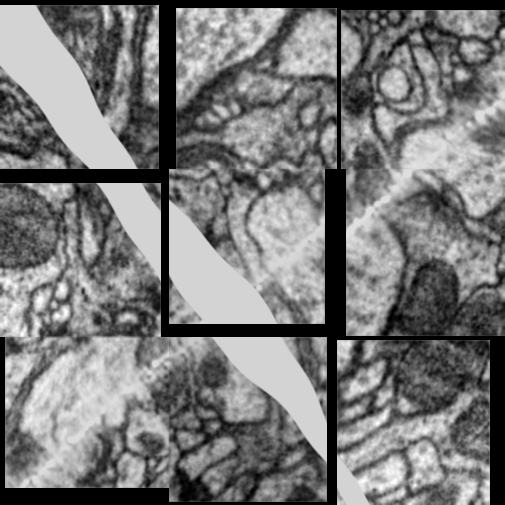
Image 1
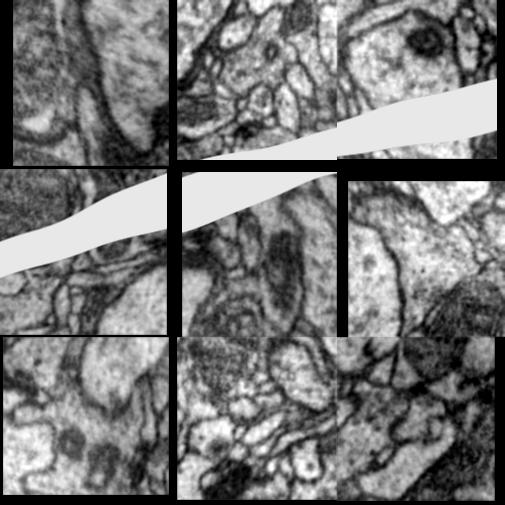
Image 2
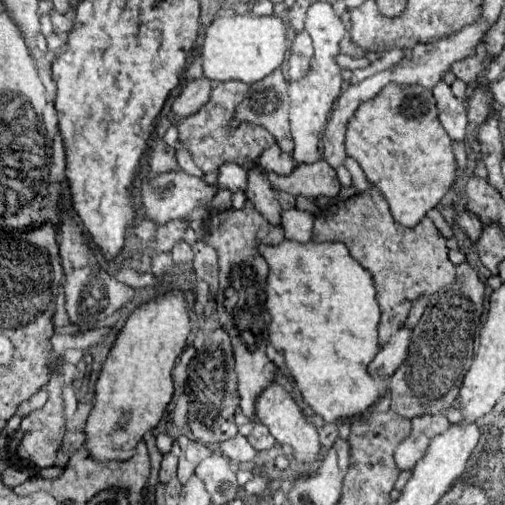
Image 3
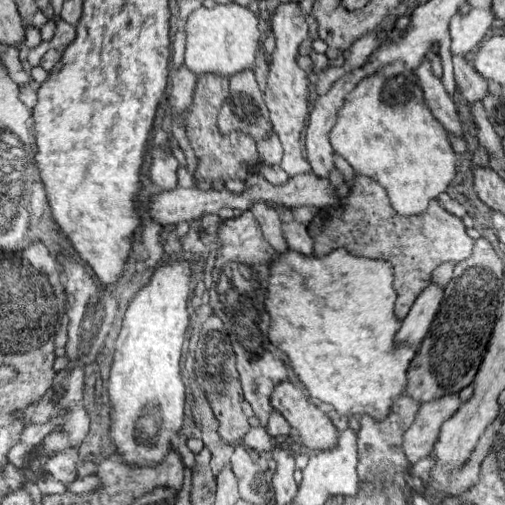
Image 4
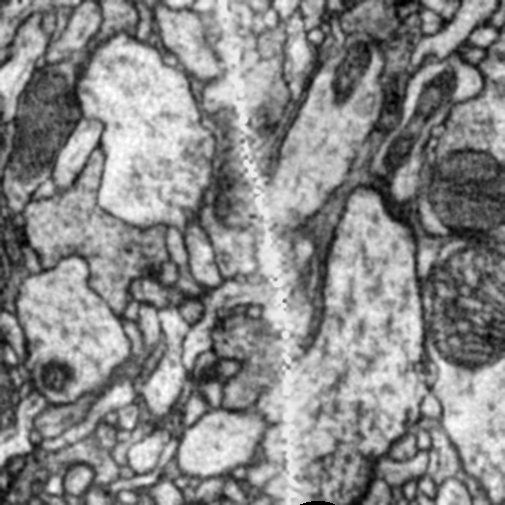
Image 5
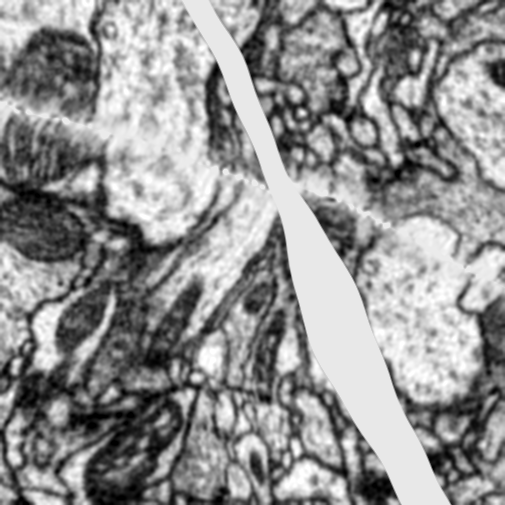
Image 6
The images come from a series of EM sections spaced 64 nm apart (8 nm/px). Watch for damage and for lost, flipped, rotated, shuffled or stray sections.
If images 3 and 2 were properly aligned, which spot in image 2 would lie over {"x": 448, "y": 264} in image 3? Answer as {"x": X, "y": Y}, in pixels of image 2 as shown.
{"x": 476, "y": 260}

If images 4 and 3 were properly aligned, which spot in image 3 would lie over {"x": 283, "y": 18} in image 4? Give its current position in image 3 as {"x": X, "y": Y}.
{"x": 320, "y": 18}

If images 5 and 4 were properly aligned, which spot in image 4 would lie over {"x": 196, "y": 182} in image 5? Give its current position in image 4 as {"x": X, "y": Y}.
{"x": 281, "y": 301}

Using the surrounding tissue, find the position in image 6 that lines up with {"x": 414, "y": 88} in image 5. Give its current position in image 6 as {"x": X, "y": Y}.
{"x": 106, "y": 320}

